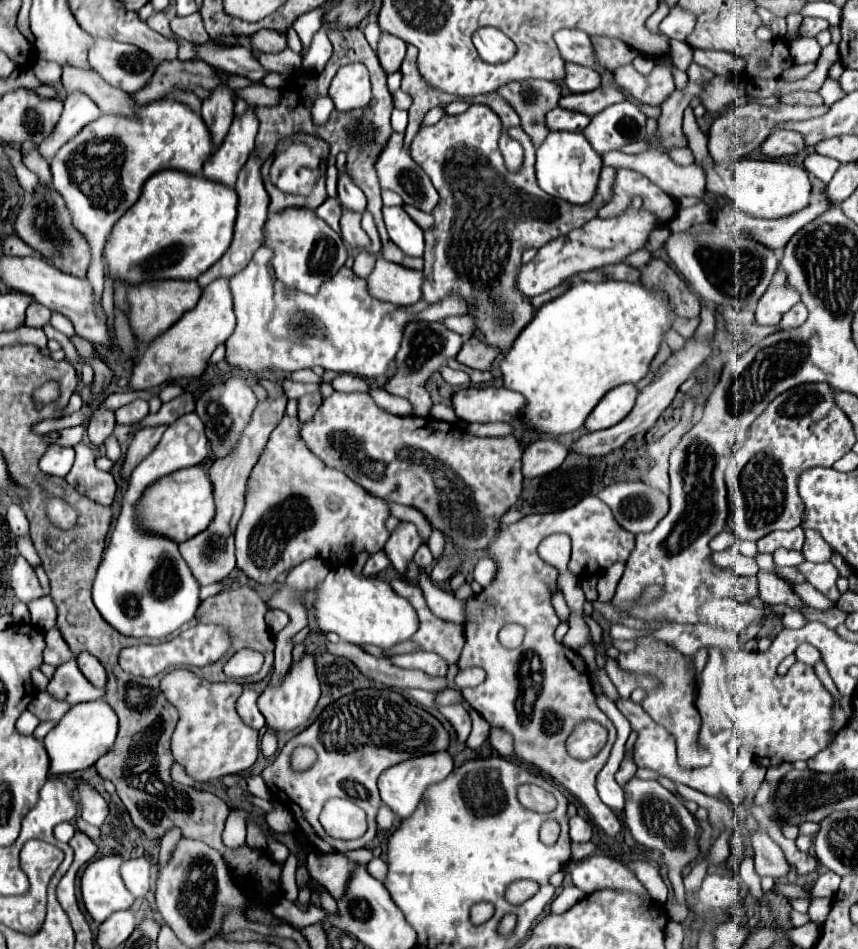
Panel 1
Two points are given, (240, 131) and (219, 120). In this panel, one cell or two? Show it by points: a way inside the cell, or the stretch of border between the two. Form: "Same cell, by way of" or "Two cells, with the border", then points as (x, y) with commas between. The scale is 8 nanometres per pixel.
Two cells, with the border (215, 149), (219, 149), (220, 145), (224, 142), (235, 117)

